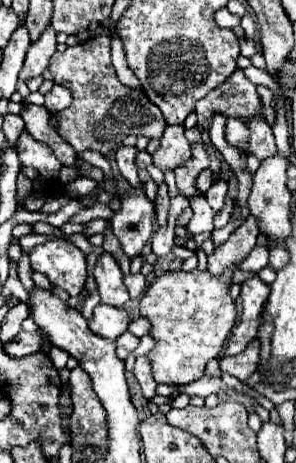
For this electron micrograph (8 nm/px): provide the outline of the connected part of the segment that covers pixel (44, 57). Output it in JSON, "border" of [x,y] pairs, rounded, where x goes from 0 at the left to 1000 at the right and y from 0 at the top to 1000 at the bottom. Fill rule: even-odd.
{"border":[[[172,50],[152,58],[152,67],[139,71],[139,80],[125,89],[111,89],[111,97],[98,102],[91,127],[84,127],[84,145],[64,158],[64,175],[57,175],[57,197],[71,201],[71,210],[84,214],[98,205],[91,179],[105,166],[139,162],[159,140],[172,119],[193,110],[193,67],[172,58]]]}

